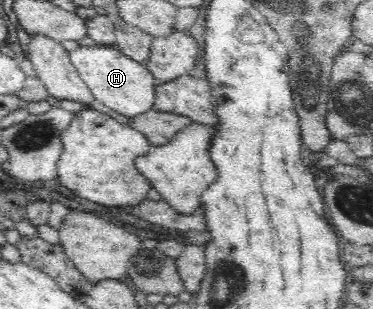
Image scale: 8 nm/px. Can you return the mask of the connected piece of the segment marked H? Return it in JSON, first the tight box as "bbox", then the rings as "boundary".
{"bbox":[68,46,155,117],"boundary":[[[114,46],[82,47],[68,53],[71,64],[83,78],[91,93],[112,111],[135,117],[149,111],[155,103],[155,82],[145,63],[139,63]]]}

